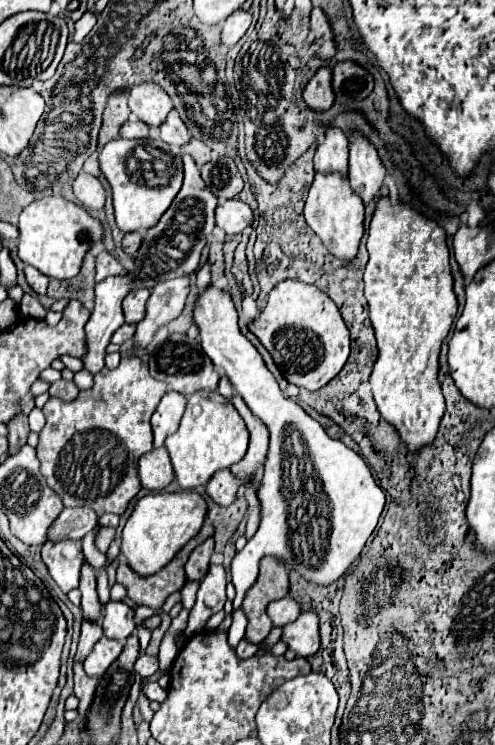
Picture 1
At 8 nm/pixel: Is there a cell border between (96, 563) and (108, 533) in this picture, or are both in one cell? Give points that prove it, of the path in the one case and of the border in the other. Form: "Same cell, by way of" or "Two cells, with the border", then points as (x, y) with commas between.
Two cells, with the border (97, 528), (95, 541), (97, 549), (99, 549), (101, 553), (106, 554)

